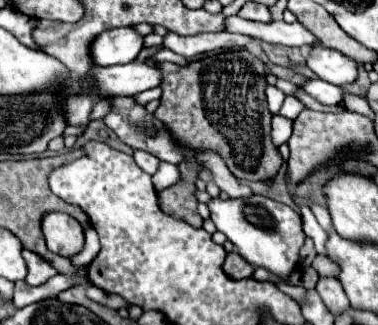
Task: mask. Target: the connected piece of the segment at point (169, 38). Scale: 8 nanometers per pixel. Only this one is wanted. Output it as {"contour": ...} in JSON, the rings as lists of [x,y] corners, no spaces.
{"contour":[[[175,33],[165,35],[165,47],[187,57],[187,59],[195,59],[201,53],[209,53],[215,49],[243,49],[251,43],[251,37],[247,35],[237,35],[237,33],[199,33],[199,35],[191,35],[191,37],[181,37]]]}

